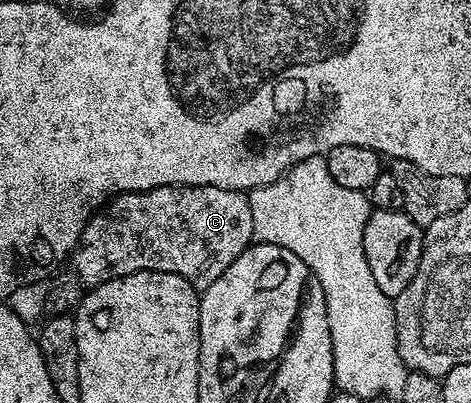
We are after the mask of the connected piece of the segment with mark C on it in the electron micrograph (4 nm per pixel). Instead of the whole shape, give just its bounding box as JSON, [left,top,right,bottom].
[70,186,253,292]

